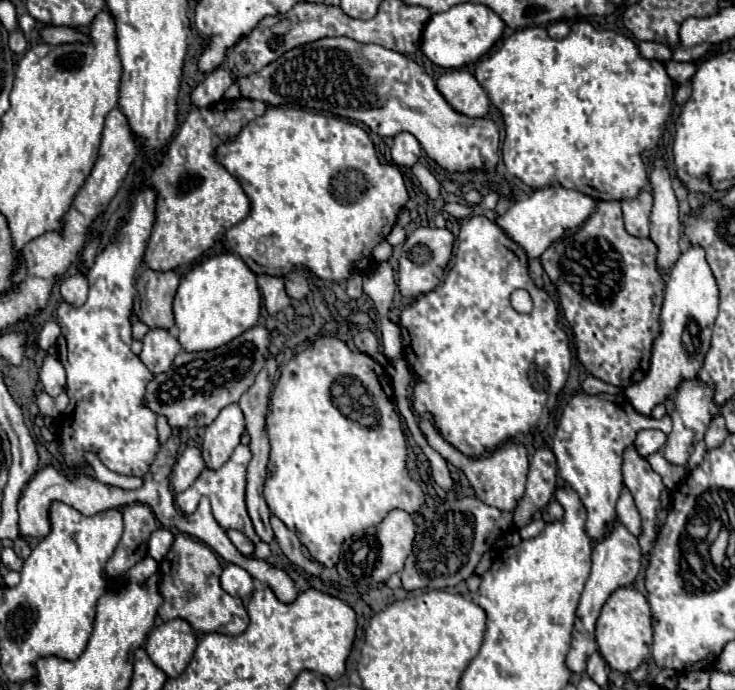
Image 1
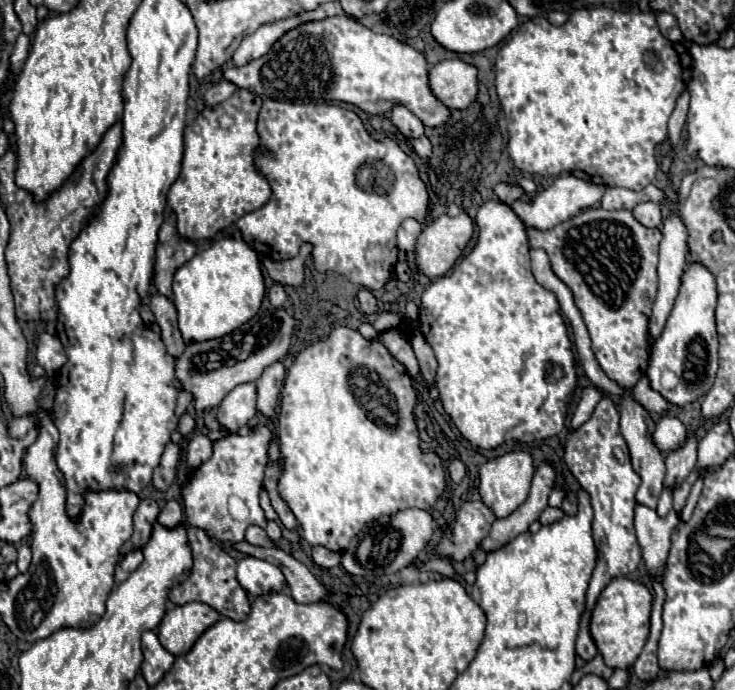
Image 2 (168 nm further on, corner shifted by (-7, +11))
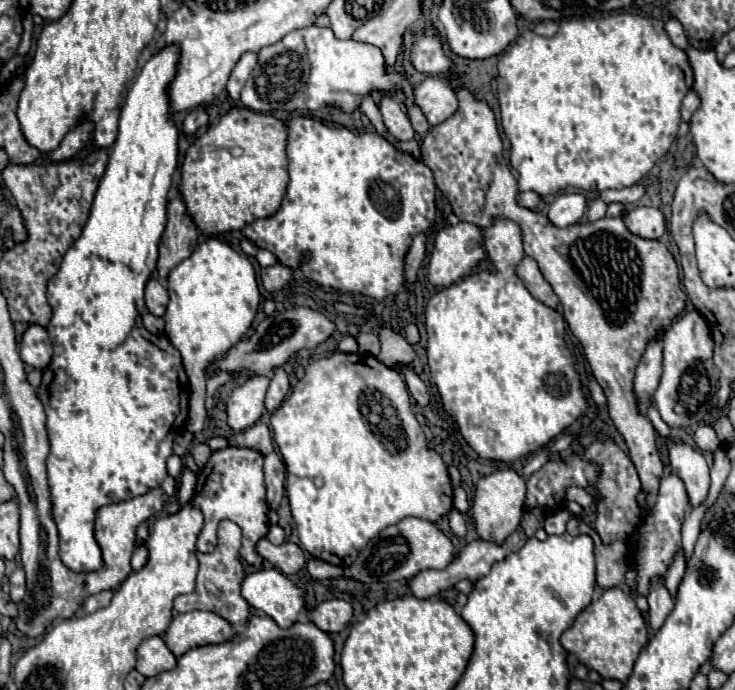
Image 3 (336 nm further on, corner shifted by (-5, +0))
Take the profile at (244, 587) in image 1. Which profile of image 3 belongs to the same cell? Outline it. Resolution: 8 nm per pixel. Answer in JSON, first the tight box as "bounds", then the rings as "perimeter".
{"bounds":[241,569,305,627],"perimeter":[[[261,569],[245,577],[241,595],[259,611],[265,611],[279,627],[291,627],[305,609],[305,589],[297,587],[277,569]]]}

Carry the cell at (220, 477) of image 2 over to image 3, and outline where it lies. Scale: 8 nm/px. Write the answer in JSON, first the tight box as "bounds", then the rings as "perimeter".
{"bounds":[193,447,269,567],"perimeter":[[[225,447],[225,449],[215,451],[207,461],[207,469],[203,467],[197,477],[197,489],[193,495],[193,503],[205,515],[205,527],[197,541],[207,539],[207,519],[231,519],[243,529],[241,557],[249,565],[261,567],[263,557],[255,551],[255,545],[269,531],[269,519],[267,519],[269,507],[265,503],[263,455],[259,451],[241,449],[241,447]]]}

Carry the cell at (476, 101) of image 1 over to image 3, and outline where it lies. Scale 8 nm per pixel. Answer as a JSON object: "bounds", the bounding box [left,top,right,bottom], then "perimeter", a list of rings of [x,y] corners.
{"bounds":[413,75,459,125],"perimeter":[[[433,75],[431,77],[425,77],[413,89],[413,97],[415,97],[417,107],[423,111],[425,119],[431,125],[443,123],[459,107],[459,101],[457,101],[455,91],[441,77],[433,77]]]}

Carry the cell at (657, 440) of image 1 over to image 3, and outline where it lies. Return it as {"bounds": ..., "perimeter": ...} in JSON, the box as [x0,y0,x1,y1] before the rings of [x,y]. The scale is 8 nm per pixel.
{"bounds":[669,443,709,507],"perimeter":[[[683,443],[669,445],[671,471],[679,475],[687,487],[691,507],[699,507],[707,499],[709,491],[709,465],[701,451]]]}

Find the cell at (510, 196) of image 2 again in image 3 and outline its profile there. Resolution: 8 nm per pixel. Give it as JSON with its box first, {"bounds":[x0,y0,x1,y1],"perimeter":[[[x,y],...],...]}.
{"bounds":[519,191,541,209],"perimeter":[[[525,191],[525,193],[519,193],[519,203],[527,209],[537,209],[541,197],[535,193],[535,191]]]}

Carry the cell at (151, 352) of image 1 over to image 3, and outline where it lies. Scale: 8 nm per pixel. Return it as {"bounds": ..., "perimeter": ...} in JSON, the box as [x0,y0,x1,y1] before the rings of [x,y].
{"bounds":[145,279,169,315],"perimeter":[[[149,279],[145,287],[145,305],[153,315],[165,315],[169,295],[167,289],[157,279]]]}

